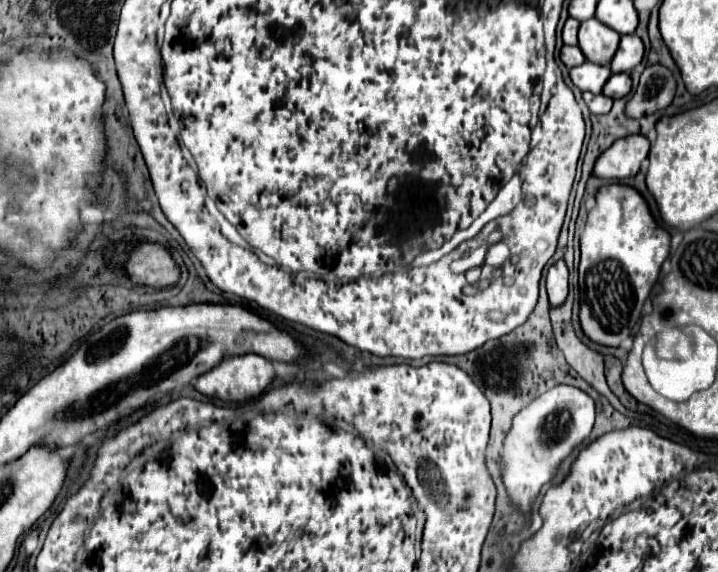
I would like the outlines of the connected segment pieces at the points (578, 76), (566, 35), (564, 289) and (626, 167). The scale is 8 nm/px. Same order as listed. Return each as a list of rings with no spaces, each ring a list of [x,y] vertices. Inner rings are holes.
[[[585,61],[583,65],[573,67],[569,71],[569,75],[571,75],[571,81],[575,87],[579,87],[581,91],[591,91],[593,95],[599,95],[603,85],[611,77],[611,69],[607,65],[593,65],[593,63]]]
[[[569,17],[563,27],[563,43],[565,45],[577,45],[577,29],[579,29],[579,21]]]
[[[557,261],[555,265],[549,267],[547,273],[547,293],[549,293],[549,303],[551,307],[561,307],[569,295],[569,285],[567,285],[567,265],[565,261]]]
[[[645,135],[621,137],[613,147],[605,149],[595,161],[595,175],[605,179],[627,179],[639,171],[641,161],[649,153],[649,139]]]

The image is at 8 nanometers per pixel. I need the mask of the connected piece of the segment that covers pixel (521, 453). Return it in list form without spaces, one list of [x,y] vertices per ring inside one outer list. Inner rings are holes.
[[[555,385],[513,419],[513,427],[505,439],[499,463],[509,497],[517,507],[521,507],[523,513],[529,513],[539,489],[551,481],[553,471],[557,471],[561,459],[567,457],[573,447],[589,437],[593,423],[593,399],[585,391],[571,385]]]

